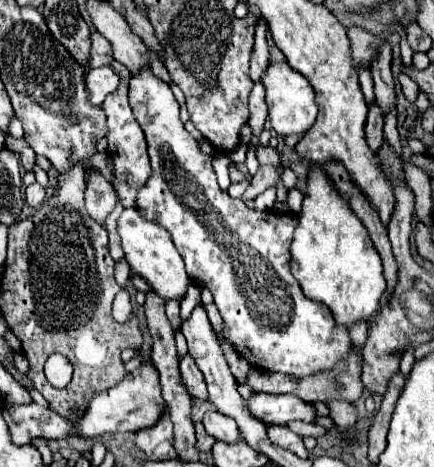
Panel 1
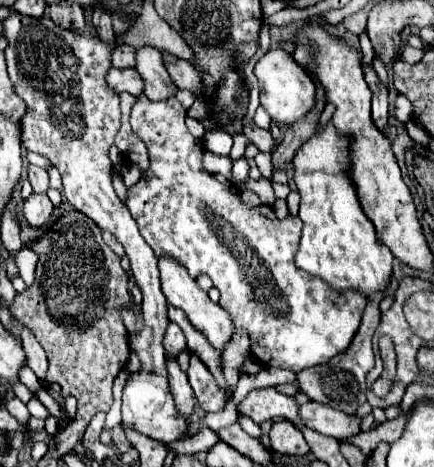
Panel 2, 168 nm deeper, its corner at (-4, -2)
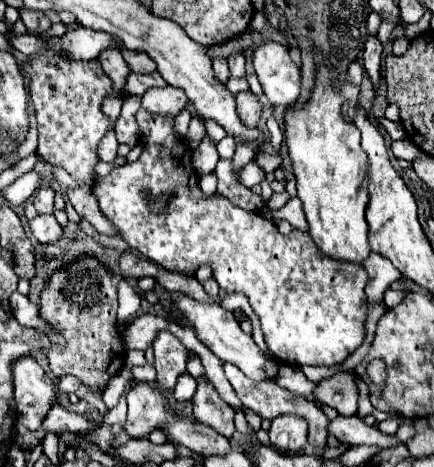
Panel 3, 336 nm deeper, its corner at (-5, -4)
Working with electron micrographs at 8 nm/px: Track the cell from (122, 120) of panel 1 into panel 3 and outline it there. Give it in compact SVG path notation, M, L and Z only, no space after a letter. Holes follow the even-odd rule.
M124 96L122 114L116 122L116 138L120 144L136 146L140 140L140 130L136 124L136 112L140 110L140 96Z

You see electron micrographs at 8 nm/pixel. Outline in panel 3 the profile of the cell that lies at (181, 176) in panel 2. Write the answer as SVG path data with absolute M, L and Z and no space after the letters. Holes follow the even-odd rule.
M140 110L136 120L142 138L146 138L144 152L136 162L118 166L106 178L98 178L92 188L98 200L98 208L118 228L118 236L128 246L136 248L148 260L166 270L190 274L202 264L212 264L214 278L226 294L246 294L254 314L260 320L268 350L284 364L330 367L344 362L356 348L360 348L366 338L364 322L368 314L364 292L368 276L364 266L354 262L340 262L320 254L314 240L300 230L282 236L274 222L264 220L258 212L236 208L222 196L214 194L206 198L198 188L198 176L190 166L192 160L186 144L174 136L174 118L164 118ZM142 190L150 190L150 196L144 198ZM160 194L172 194L170 204L166 212L152 214L150 202Z

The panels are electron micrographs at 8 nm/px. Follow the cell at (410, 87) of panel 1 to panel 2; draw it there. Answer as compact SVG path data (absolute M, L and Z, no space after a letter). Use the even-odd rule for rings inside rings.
M397 96L397 118L401 122L409 122L411 120L411 114L413 114L413 104L407 100L407 96Z

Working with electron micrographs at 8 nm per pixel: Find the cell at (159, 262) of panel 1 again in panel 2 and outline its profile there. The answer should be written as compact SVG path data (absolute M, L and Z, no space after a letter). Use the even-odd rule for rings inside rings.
M159 256L159 274L161 274L161 288L163 288L163 294L167 296L167 302L173 304L175 308L181 308L187 314L187 318L191 320L191 324L195 324L195 328L199 328L207 336L207 340L211 340L211 344L215 344L215 348L223 350L235 330L227 312L219 304L211 302L209 296L205 292L201 292L197 288L195 280L187 274L187 268L181 262L173 260L171 256Z

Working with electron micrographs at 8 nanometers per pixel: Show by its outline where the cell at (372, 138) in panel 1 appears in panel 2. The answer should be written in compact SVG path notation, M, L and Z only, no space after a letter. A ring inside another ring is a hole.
M363 68L365 70L365 82L369 84L371 92L373 92L373 122L379 130L383 130L387 126L387 116L389 116L389 110L387 110L387 88L379 82L377 74L373 72L373 68Z

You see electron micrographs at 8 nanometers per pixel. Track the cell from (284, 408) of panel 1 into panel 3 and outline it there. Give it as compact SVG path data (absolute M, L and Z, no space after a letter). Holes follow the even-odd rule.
M338 416L328 422L328 432L332 432L340 442L348 444L368 444L380 448L394 448L400 444L396 436L380 432L376 426L368 426L358 416Z

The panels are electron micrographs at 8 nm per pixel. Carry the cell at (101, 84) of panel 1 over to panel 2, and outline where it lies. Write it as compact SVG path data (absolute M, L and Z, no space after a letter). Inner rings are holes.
M111 68L107 72L107 84L117 92L129 92L133 96L139 96L143 92L143 80L137 76L137 72L133 68L125 68L125 70L117 70Z

